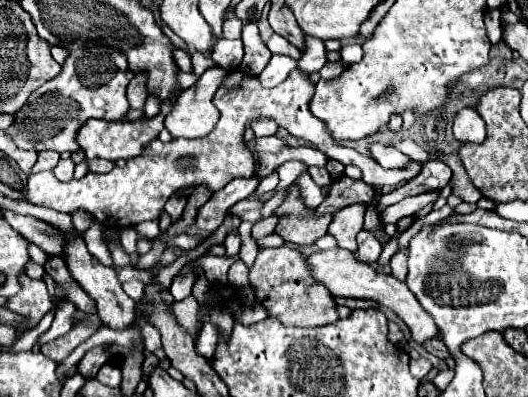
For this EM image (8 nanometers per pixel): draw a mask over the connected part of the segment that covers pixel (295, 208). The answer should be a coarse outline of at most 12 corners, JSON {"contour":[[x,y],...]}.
{"contour":[[295,183],[273,211],[275,233],[313,245],[327,233],[331,213],[305,207]]}

